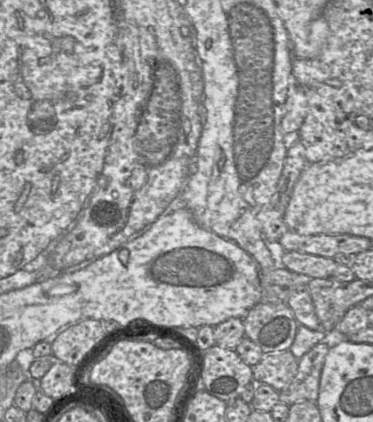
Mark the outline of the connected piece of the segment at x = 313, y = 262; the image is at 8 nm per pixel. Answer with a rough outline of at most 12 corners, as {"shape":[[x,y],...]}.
{"shape":[[287,251],[283,267],[310,278],[331,278],[333,258]]}

